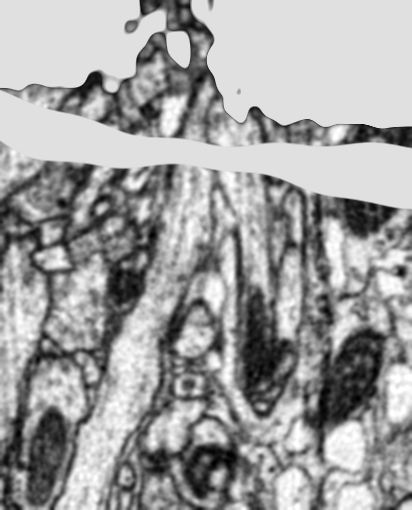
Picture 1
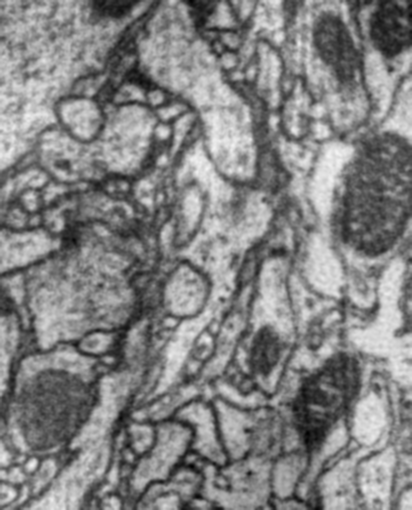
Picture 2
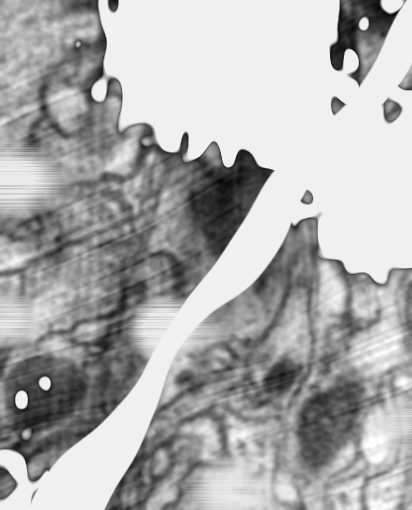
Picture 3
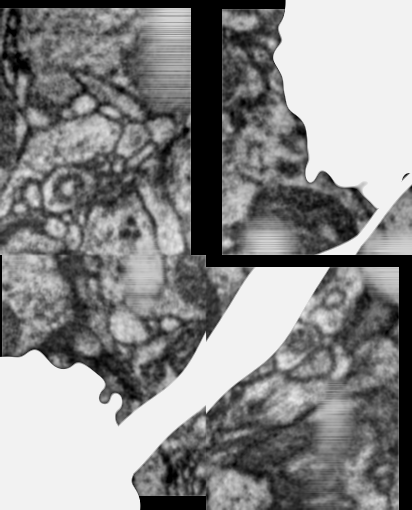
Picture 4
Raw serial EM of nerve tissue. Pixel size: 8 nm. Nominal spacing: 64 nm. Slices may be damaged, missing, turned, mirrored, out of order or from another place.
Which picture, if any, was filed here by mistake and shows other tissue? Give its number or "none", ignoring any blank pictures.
4

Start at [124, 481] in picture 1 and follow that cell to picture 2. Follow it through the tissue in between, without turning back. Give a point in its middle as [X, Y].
[143, 435]

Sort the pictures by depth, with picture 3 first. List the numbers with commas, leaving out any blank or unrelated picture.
3, 2, 1

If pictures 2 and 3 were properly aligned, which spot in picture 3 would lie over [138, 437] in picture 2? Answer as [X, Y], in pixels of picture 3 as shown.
[152, 459]

